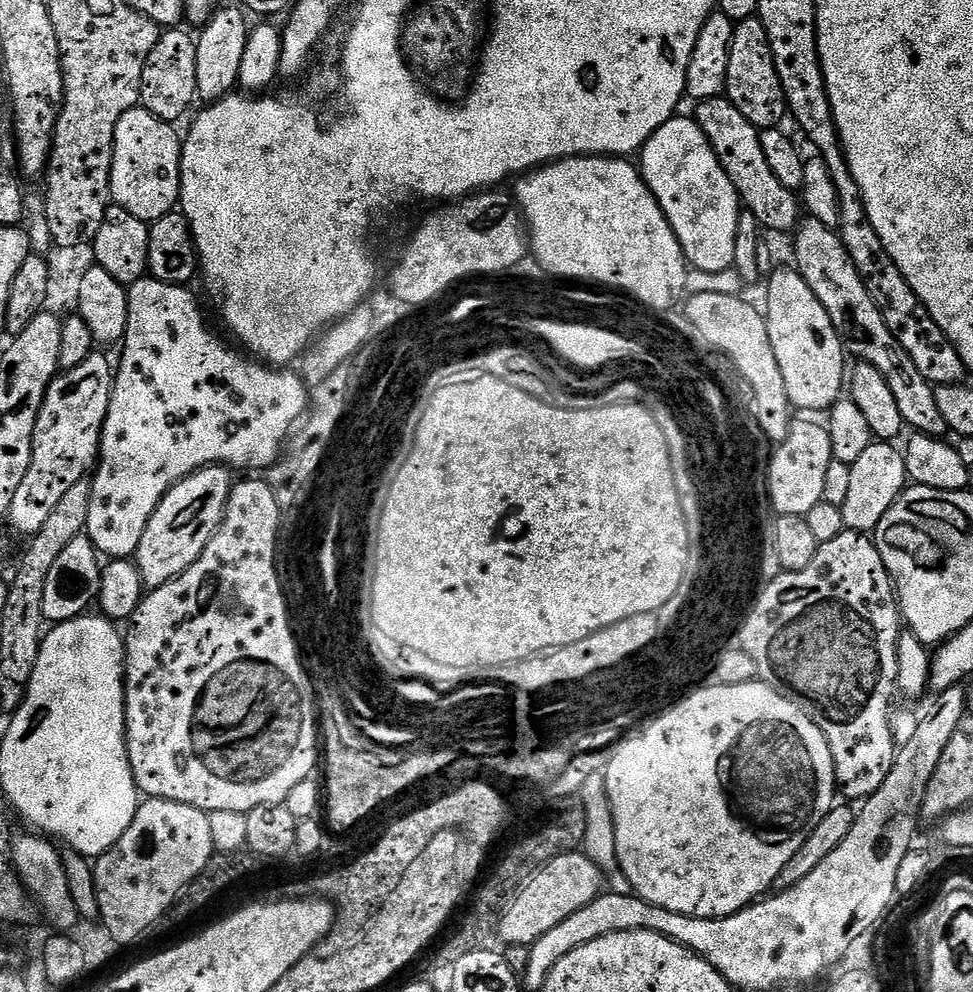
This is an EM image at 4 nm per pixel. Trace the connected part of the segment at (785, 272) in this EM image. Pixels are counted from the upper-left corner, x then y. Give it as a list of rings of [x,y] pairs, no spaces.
[[[773,267],[767,280],[768,308],[764,321],[770,334],[770,346],[774,346],[774,358],[778,358],[778,370],[782,370],[782,382],[786,382],[788,401],[793,409],[805,408],[808,414],[823,413],[841,399],[843,388],[845,391],[846,345],[830,322],[830,314],[816,301],[814,290],[806,286],[806,278],[802,278],[795,267]]]

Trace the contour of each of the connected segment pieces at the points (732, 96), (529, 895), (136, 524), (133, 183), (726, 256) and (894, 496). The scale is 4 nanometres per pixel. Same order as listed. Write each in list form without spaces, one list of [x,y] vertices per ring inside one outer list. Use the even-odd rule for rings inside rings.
[[[758,18],[742,20],[736,24],[730,46],[726,98],[731,104],[738,106],[742,114],[746,114],[755,128],[761,130],[777,127],[781,123],[780,119],[788,112],[788,101],[784,99],[782,82],[774,66],[774,54],[770,50],[768,35]]]
[[[583,851],[567,852],[549,862],[528,885],[520,891],[518,898],[506,909],[500,919],[498,936],[504,939],[505,945],[531,945],[546,930],[558,926],[558,922],[570,918],[574,910],[582,910],[586,902],[600,895],[605,887],[606,877],[600,867]]]
[[[145,278],[127,285],[128,290],[128,321],[126,322],[126,334],[122,341],[124,353],[120,356],[120,364],[115,365],[114,379],[112,382],[112,401],[108,407],[108,417],[104,423],[104,429],[100,435],[100,458],[94,469],[92,481],[92,493],[90,494],[90,518],[86,534],[92,540],[96,551],[104,558],[132,558],[138,550],[138,542],[142,542],[142,534],[154,514],[154,510],[162,502],[162,498],[182,478],[186,478],[192,472],[209,466],[227,466],[236,468],[261,468],[267,470],[280,458],[285,440],[297,427],[296,419],[303,417],[310,408],[310,388],[305,384],[305,379],[299,371],[288,366],[273,366],[267,362],[261,362],[251,355],[245,354],[239,347],[227,348],[220,336],[215,336],[208,329],[208,320],[196,301],[196,296],[187,287],[179,284],[167,284],[161,280]]]
[[[143,106],[126,110],[122,118],[118,118],[118,126],[114,130],[114,158],[110,170],[110,186],[112,187],[112,204],[117,208],[134,214],[134,218],[151,222],[162,218],[173,211],[180,202],[180,149],[181,133],[176,133],[169,121],[150,114]]]
[[[677,114],[664,123],[640,149],[638,167],[678,238],[685,261],[698,271],[733,267],[734,238],[742,211],[740,195],[695,119]]]
[[[873,442],[866,451],[858,458],[858,462],[852,464],[850,470],[850,494],[846,498],[846,502],[840,508],[842,510],[842,518],[844,519],[844,527],[850,532],[862,532],[865,534],[875,533],[876,529],[885,523],[884,520],[895,509],[896,501],[901,499],[904,484],[909,483],[908,471],[906,470],[906,462],[904,461],[903,451],[892,442]]]

